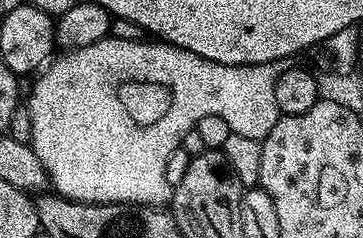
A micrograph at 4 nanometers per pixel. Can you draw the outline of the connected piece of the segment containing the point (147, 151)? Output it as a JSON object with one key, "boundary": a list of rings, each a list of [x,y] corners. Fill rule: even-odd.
{"boundary":[[[113,39],[82,44],[61,57],[58,55],[40,73],[42,76],[27,101],[33,155],[38,165],[47,170],[49,183],[54,189],[57,187],[58,197],[82,204],[168,205],[171,185],[165,173],[167,158],[199,118],[215,114],[215,118],[227,122],[230,132],[256,141],[265,137],[279,119],[273,93],[273,64],[220,64],[174,44]]]}

